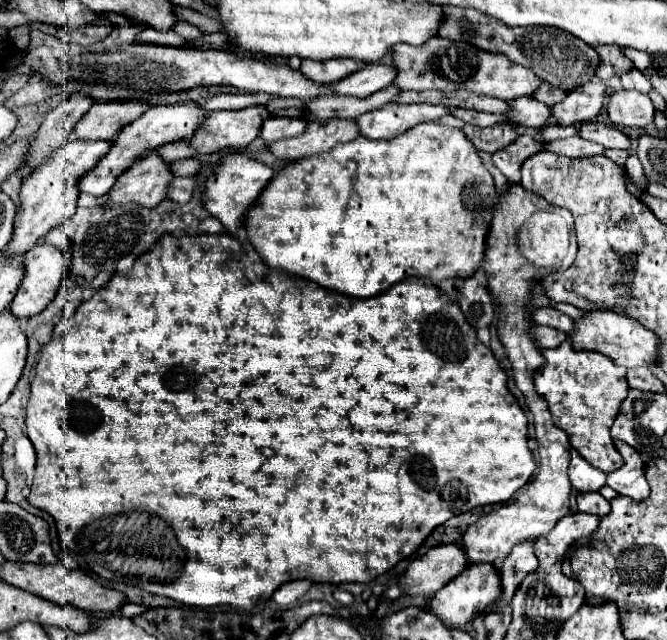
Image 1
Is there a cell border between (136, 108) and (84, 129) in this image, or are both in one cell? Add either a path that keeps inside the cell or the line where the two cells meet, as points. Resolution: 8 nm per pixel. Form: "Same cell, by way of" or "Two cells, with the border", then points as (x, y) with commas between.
Same cell, by way of (96, 120)

